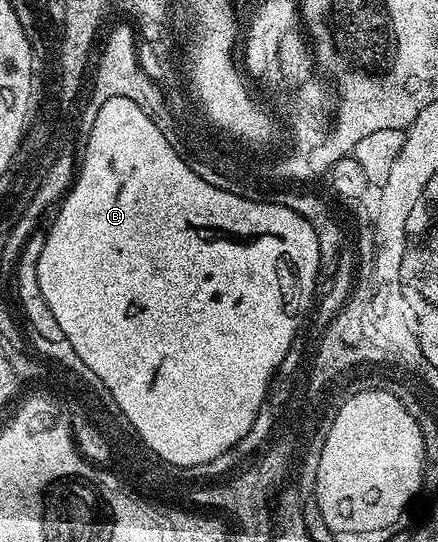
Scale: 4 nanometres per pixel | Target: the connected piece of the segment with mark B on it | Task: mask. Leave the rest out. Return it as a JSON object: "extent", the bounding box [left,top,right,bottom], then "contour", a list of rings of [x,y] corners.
{"extent":[37,100,321,464],"contour":[[[114,100],[101,109],[99,121],[86,129],[87,145],[84,148],[82,145],[77,175],[58,205],[59,213],[51,228],[46,229],[45,246],[41,258],[37,258],[37,278],[41,294],[45,294],[49,310],[53,310],[53,318],[61,325],[63,338],[73,346],[85,366],[105,382],[121,410],[125,410],[127,416],[135,420],[139,432],[147,436],[147,444],[151,444],[155,452],[163,452],[167,460],[175,460],[175,464],[199,464],[199,460],[223,452],[231,440],[239,440],[239,436],[247,432],[251,416],[255,416],[262,405],[265,385],[279,371],[280,361],[299,336],[299,327],[307,316],[307,307],[315,292],[315,279],[319,276],[321,247],[313,226],[309,226],[301,214],[279,204],[238,197],[203,181],[179,156],[166,135],[157,135],[155,127],[147,125],[146,117],[125,101]]]}

